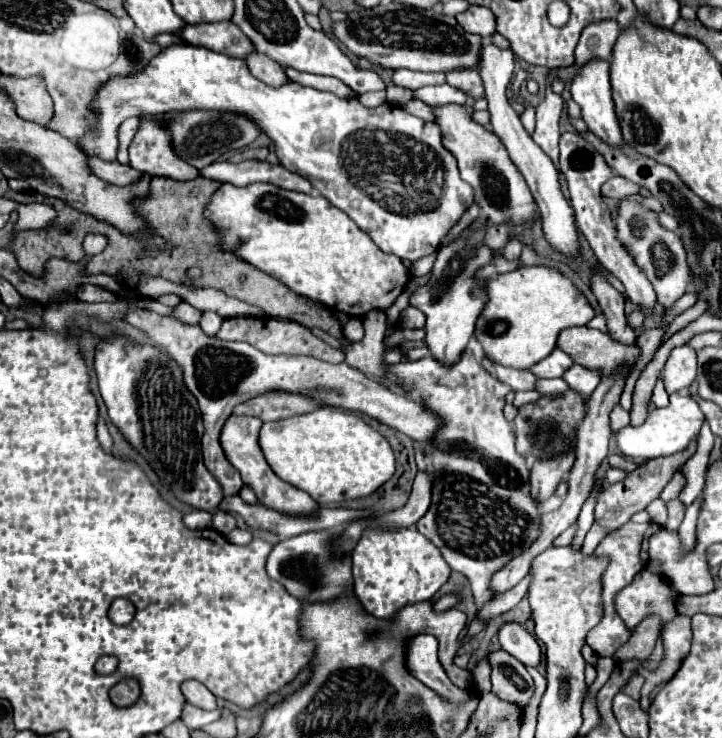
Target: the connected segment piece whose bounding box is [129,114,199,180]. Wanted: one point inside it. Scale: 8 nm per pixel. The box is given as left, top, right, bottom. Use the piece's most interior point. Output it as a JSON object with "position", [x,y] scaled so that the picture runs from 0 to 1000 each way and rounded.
{"position":[209,205]}

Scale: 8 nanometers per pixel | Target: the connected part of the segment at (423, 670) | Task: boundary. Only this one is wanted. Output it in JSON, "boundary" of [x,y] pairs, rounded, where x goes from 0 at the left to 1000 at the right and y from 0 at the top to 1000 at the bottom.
{"boundary":[[[583,859],[566,870],[564,905],[589,930],[611,940],[611,946],[616,946],[619,951],[627,951],[627,957],[633,957],[633,951],[644,951],[644,940],[650,940],[650,935],[627,930],[625,921],[619,919],[616,908],[611,905],[605,894],[605,864],[602,862]]]}

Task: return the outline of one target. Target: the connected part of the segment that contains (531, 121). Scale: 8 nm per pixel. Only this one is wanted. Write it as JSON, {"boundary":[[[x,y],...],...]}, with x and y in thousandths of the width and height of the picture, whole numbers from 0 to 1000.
{"boundary":[[[727,141],[727,152],[722,154],[722,168],[727,171],[727,176],[733,182],[738,182],[738,176],[741,176],[741,146],[738,144]]]}

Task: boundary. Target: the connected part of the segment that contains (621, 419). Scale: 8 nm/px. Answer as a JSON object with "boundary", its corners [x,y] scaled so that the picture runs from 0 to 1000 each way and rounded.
{"boundary":[[[855,547],[852,556],[846,558],[846,580],[849,580],[849,583],[857,583],[857,580],[863,580],[863,577],[868,577],[868,575],[871,575],[871,558],[863,556],[860,547]]]}

